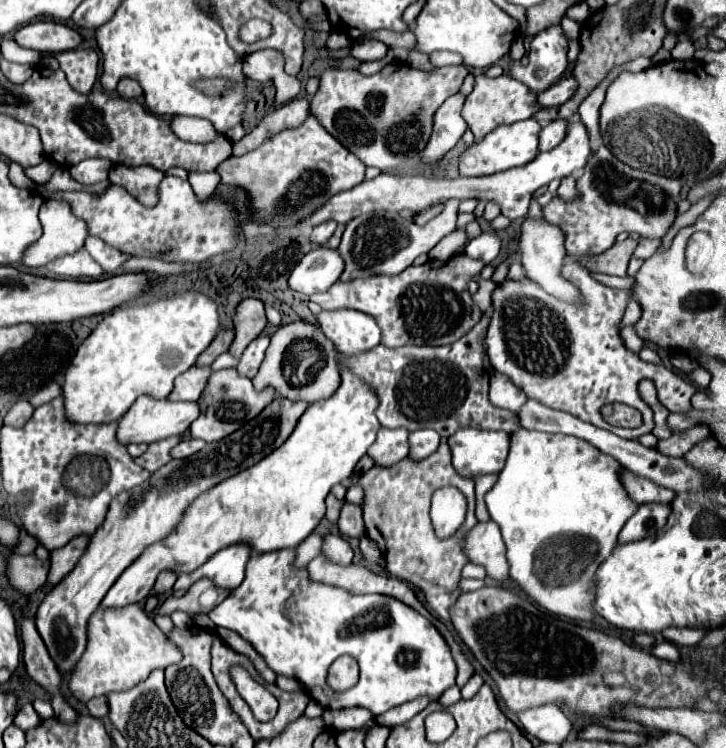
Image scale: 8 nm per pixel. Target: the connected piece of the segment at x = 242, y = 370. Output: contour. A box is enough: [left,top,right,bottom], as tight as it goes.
[236,335,270,379]

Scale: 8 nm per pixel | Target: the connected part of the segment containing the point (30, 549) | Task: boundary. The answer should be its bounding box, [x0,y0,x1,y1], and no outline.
[10,529,38,555]

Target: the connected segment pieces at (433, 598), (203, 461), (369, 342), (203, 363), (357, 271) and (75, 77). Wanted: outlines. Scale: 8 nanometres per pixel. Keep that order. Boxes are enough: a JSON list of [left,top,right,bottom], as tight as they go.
[[358,443,478,621],[36,395,308,673],[316,309,382,357],[196,329,234,367],[338,201,460,281],[54,49,99,93]]

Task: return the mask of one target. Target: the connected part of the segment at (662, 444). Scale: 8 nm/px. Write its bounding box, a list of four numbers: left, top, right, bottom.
[658,425,710,457]

